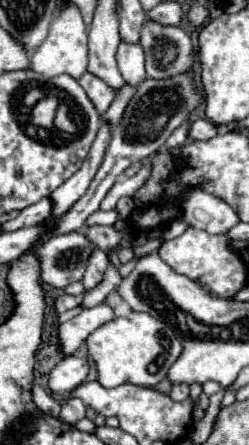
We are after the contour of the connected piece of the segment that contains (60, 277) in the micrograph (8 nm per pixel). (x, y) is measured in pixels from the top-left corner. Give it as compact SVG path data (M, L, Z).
M81 232L61 234L49 242L43 242L35 250L41 268L41 280L55 288L65 288L67 284L81 280L91 252L93 242L89 242Z

